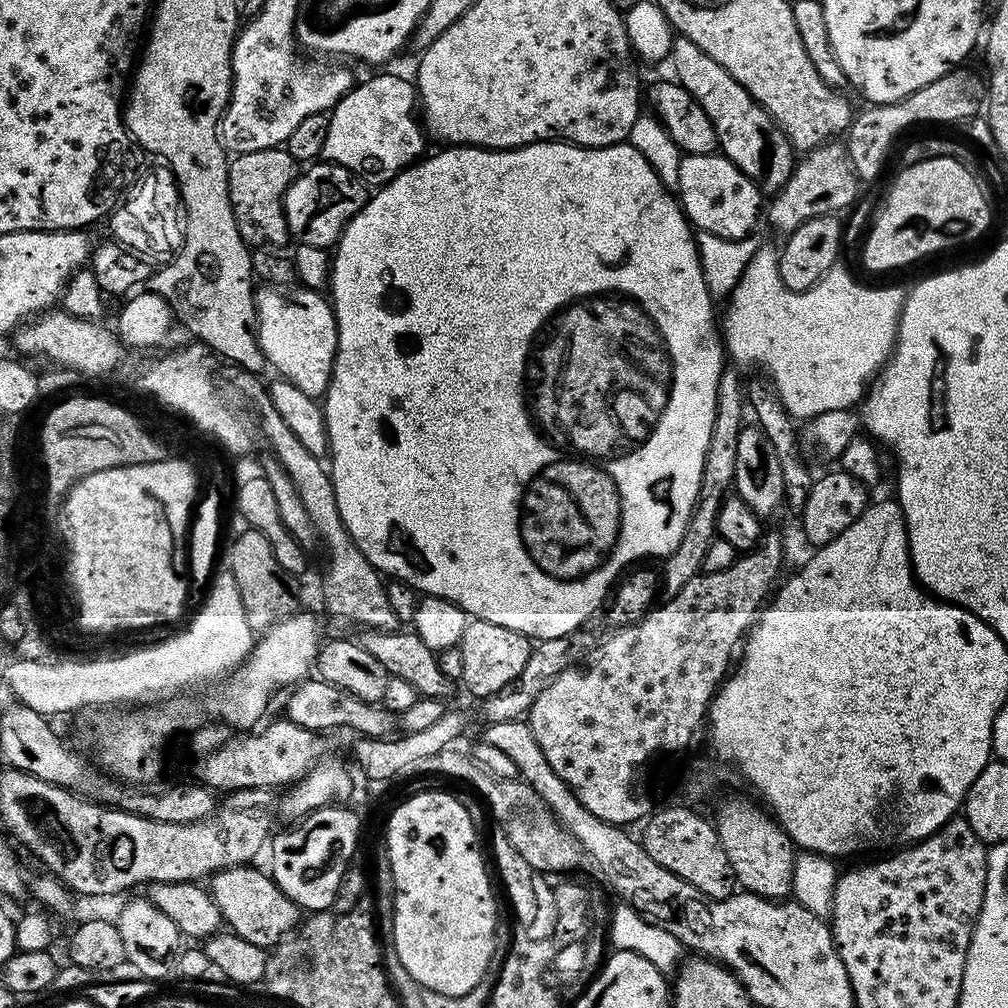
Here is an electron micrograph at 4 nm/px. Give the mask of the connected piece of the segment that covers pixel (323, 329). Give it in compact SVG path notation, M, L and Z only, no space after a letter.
M263 286L257 287L256 294L256 337L264 355L267 367L276 371L275 375L282 380L289 380L302 394L313 398L323 397L332 381L332 367L338 346L336 313L327 295L317 289L303 286Z

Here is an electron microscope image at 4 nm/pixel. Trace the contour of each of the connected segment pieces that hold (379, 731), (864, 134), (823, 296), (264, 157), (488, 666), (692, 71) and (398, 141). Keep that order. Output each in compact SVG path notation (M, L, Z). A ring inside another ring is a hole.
M308 678L295 685L287 693L287 719L293 720L298 726L309 728L317 734L324 734L327 728L353 728L366 738L384 738L394 728L393 713L382 706L373 706L354 698L349 692L343 692L338 686L330 686L325 680ZM289 695L289 696L288 696Z
M957 66L952 71L945 74L942 78L938 78L934 82L930 82L930 86L922 86L922 90L918 90L914 94L910 94L906 98L902 98L893 104L877 104L875 106L865 107L865 112L855 117L852 123L846 129L846 147L848 157L854 166L856 175L861 181L868 182L872 180L884 168L884 159L888 156L888 151L892 148L896 136L903 134L907 128L912 128L915 124L956 124L959 120L968 120L971 116L981 115L982 109L986 104L986 84L983 79L980 80L974 73L968 69L968 66Z
M760 246L757 247L754 258L750 258L750 266L746 266L746 270L742 270L742 278L738 278L738 286L734 286L732 295L727 297L728 309L725 310L724 316L722 312L722 343L727 355L731 359L733 356L737 360L735 363L741 369L748 368L751 364L756 368L761 368L765 372L763 375L770 381L777 399L781 402L781 406L797 421L802 422L804 420L804 422L808 422L815 416L826 414L827 411L842 410L843 408L851 409L863 401L870 385L879 377L884 365L888 362L888 357L892 355L896 347L896 337L900 330L900 311L904 309L905 299L905 289L867 288L866 285L859 284L843 266L832 268L810 290L795 292L782 282L780 277L780 257L777 249Z
M287 147L244 150L241 156L233 155L228 165L228 197L232 213L244 243L253 249L284 246L290 233L284 213L284 195L298 175L298 162Z
M473 619L466 626L466 634L462 634L458 645L462 654L463 687L468 687L470 695L483 698L494 696L503 688L515 684L518 674L522 674L522 669L530 658L532 646L533 641L529 637L521 636L506 626Z
M679 35L673 39L668 60L672 62L675 81L687 89L708 114L716 132L719 151L748 177L760 179L761 191L765 195L779 192L795 168L796 151L776 120L724 67L686 37Z
M372 76L361 84L359 81L332 105L326 146L322 146L320 156L327 163L342 166L345 173L357 172L368 184L383 186L425 155L424 140L413 81L400 76Z

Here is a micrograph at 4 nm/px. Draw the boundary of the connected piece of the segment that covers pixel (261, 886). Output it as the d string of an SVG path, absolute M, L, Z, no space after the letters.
M254 867L222 869L211 877L210 891L223 923L235 935L246 938L246 942L254 942L254 946L268 950L279 944L301 923L302 912L267 871L259 872Z

